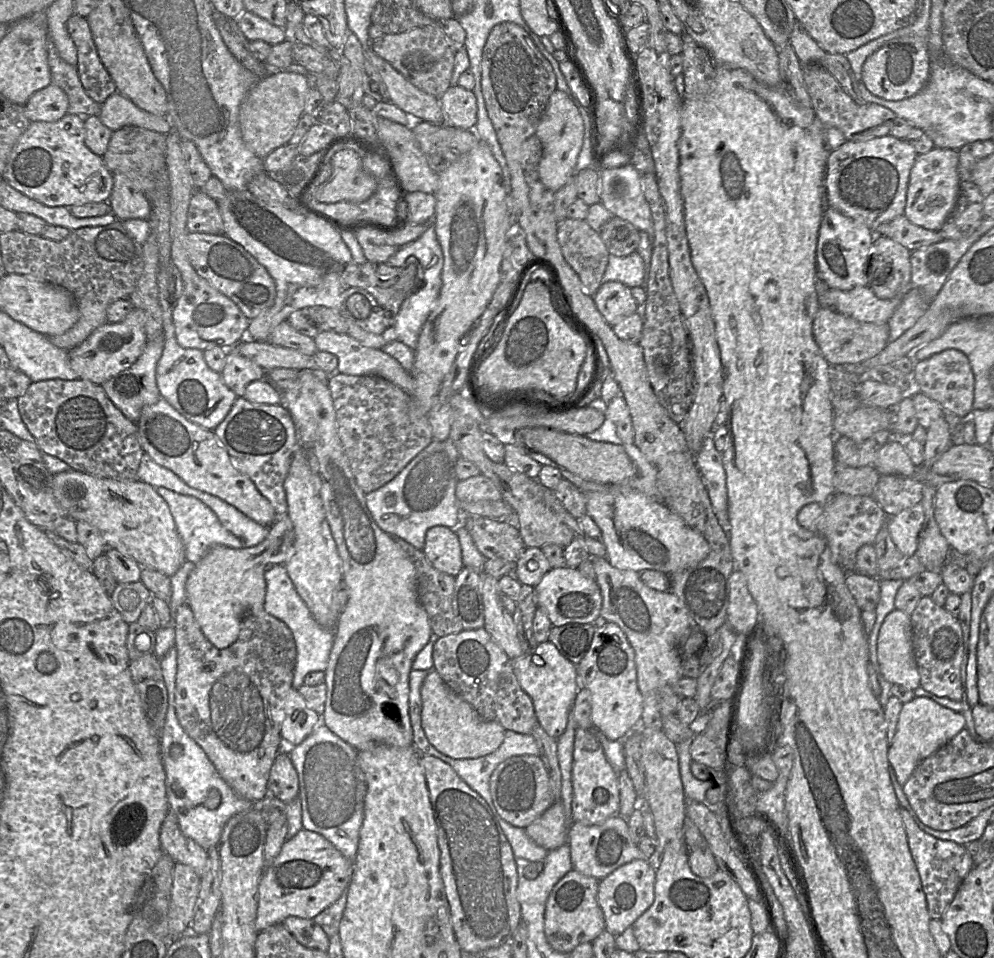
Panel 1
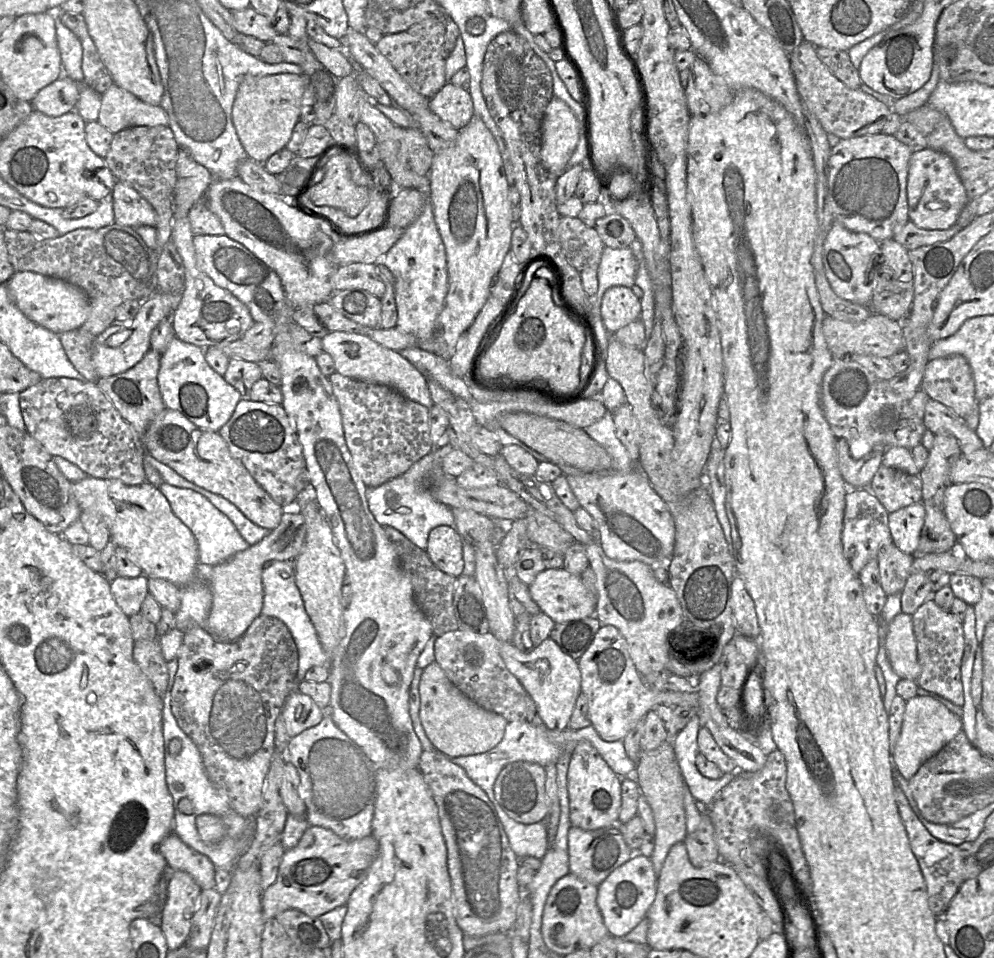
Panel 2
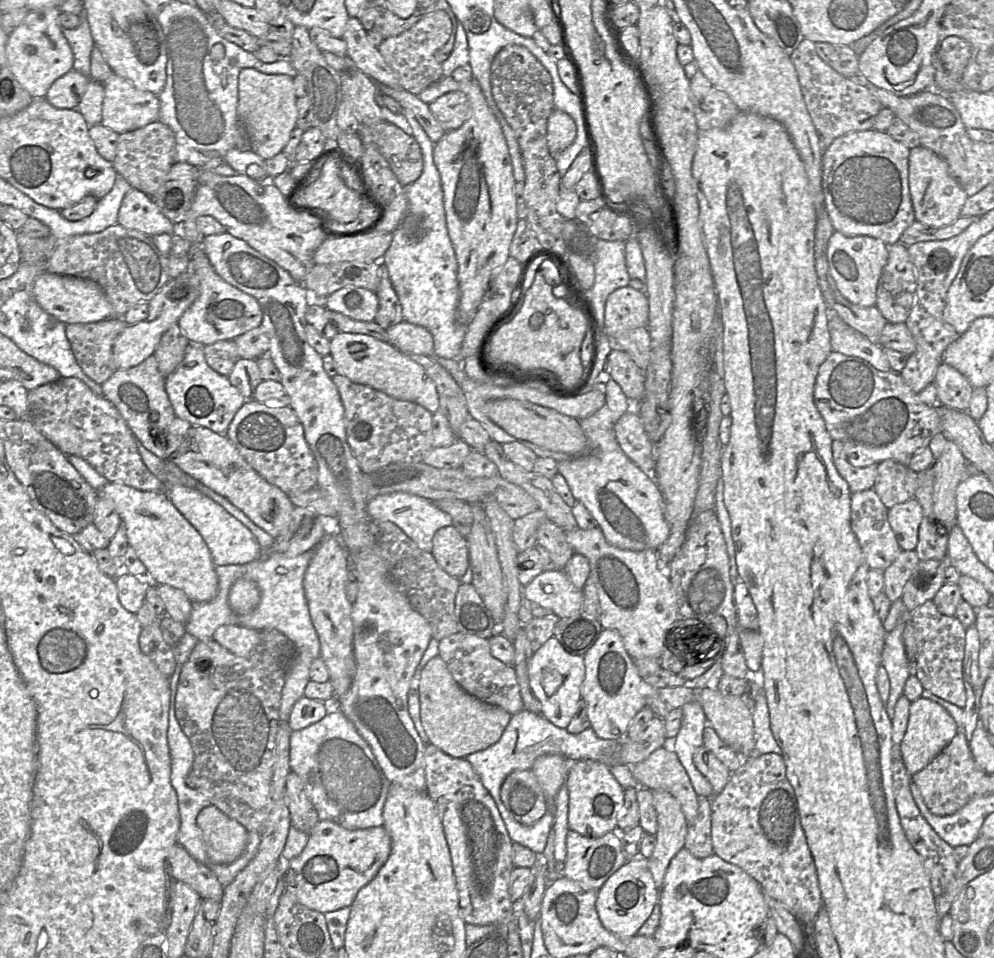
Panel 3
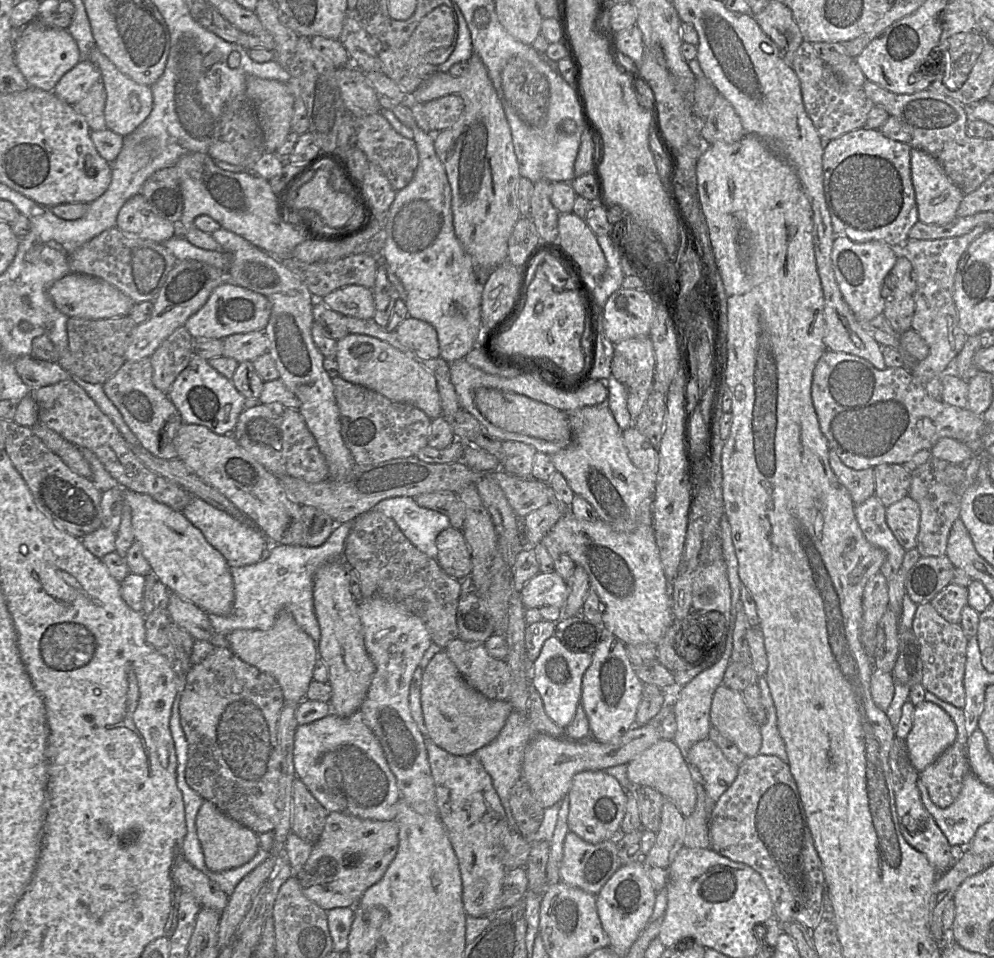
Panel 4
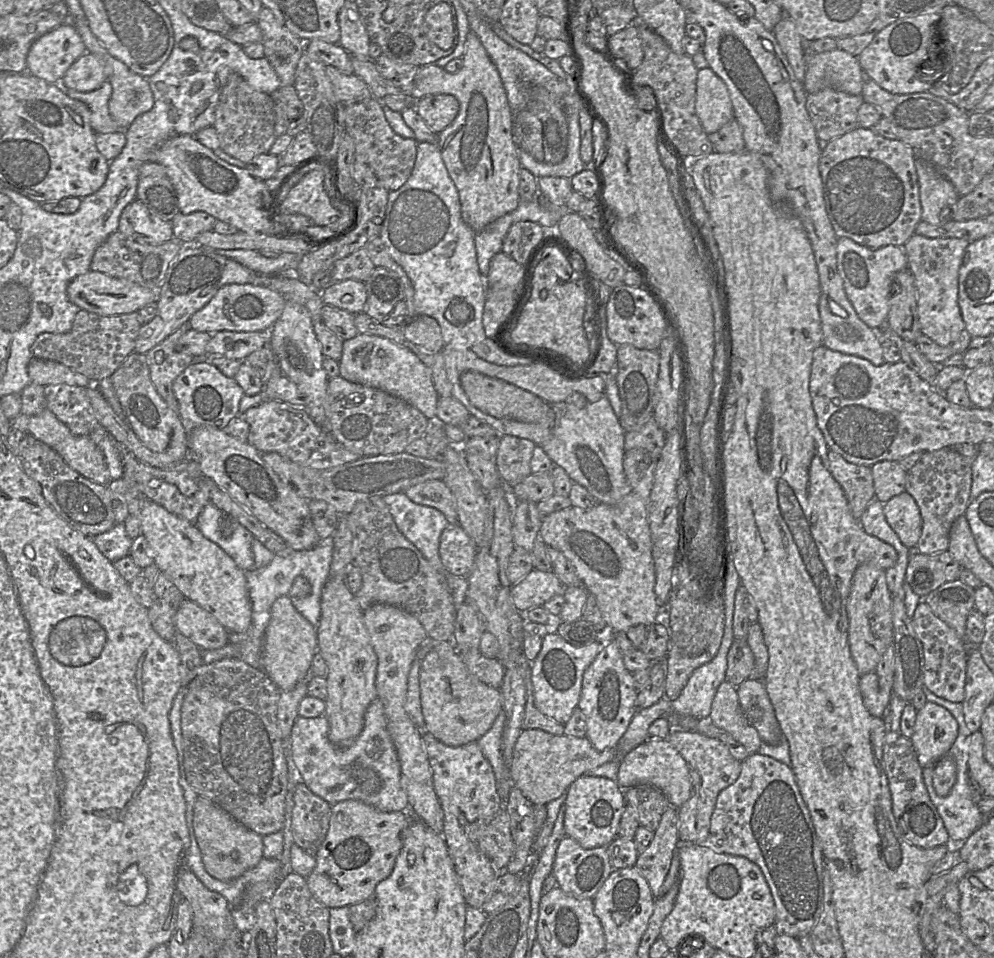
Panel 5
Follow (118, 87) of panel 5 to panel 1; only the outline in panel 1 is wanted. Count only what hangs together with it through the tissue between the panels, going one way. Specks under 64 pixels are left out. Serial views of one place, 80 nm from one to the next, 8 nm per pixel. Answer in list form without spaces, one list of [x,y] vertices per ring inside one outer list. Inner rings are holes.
[[[118,91],[101,105],[99,118],[113,132],[124,127],[140,127],[168,134],[171,122],[167,116],[157,116],[137,107]]]

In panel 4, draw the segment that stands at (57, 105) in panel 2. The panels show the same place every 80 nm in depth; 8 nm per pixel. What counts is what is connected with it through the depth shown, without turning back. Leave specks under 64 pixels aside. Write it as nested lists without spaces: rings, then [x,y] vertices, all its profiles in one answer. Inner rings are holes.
[[[80,60],[62,76],[53,92],[62,101],[75,105],[100,80],[99,68],[91,60]]]

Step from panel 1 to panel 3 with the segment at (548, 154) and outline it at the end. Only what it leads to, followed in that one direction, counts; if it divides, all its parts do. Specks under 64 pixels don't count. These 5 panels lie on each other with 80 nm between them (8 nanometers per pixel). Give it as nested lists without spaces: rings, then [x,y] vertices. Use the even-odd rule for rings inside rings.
[[[553,109],[547,121],[547,145],[552,155],[557,155],[575,140],[577,126],[573,118],[558,109]]]

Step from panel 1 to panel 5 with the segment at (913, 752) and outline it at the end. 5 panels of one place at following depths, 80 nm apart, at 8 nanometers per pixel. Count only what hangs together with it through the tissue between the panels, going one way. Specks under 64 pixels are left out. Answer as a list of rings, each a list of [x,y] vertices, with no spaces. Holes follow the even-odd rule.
[[[927,701],[917,710],[910,740],[922,768],[948,754],[958,734],[958,723],[944,707]]]

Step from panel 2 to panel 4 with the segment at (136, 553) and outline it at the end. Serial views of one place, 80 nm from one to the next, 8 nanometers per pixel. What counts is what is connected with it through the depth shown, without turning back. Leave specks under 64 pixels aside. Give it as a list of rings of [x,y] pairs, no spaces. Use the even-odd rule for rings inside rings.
[[[124,489],[124,501],[131,508],[135,540],[141,544],[151,573],[167,588],[193,602],[207,614],[226,616],[234,605],[231,568],[223,555],[210,545],[202,532],[182,512],[153,499],[148,494]]]

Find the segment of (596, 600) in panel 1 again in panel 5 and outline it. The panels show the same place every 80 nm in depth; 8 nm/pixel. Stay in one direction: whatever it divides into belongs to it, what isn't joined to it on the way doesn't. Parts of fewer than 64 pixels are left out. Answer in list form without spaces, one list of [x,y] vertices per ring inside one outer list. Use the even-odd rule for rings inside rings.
[[[533,569],[523,579],[512,585],[511,597],[515,608],[525,613],[527,610],[543,606],[553,596],[564,594],[564,585],[553,571]]]

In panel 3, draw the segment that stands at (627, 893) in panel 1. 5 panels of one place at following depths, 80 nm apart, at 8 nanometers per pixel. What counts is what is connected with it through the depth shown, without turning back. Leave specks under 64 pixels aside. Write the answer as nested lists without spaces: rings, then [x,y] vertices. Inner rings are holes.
[[[640,856],[627,860],[597,891],[596,911],[606,930],[620,939],[628,939],[637,935],[658,902],[659,889],[650,872],[649,861]]]

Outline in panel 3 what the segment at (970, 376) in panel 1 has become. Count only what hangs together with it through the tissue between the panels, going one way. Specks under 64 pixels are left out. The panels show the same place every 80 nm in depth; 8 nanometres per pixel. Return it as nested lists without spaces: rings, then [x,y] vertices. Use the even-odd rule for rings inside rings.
[[[942,362],[933,384],[937,389],[938,403],[967,412],[974,387],[958,370]]]

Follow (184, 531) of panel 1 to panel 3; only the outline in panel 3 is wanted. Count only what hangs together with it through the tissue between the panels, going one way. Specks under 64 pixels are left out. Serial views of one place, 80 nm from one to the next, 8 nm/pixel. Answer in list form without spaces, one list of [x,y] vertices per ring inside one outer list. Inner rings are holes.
[[[170,484],[167,486],[166,493],[173,505],[200,533],[210,550],[213,563],[216,566],[245,564],[263,557],[265,551],[252,532],[200,490],[183,485]]]

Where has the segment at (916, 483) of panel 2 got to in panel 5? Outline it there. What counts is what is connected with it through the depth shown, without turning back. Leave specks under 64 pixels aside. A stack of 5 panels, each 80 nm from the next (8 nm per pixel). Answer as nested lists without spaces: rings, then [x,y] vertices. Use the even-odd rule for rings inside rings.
[[[882,461],[871,466],[875,499],[885,504],[905,491],[906,475],[898,462]]]

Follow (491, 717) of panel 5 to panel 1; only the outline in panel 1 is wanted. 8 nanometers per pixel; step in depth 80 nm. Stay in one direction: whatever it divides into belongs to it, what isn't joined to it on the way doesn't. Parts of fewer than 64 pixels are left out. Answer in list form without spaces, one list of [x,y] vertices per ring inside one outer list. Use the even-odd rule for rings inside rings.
[[[431,669],[421,687],[421,723],[430,744],[453,759],[479,758],[496,751],[503,743],[505,729],[482,719],[473,707],[449,688],[437,671]]]

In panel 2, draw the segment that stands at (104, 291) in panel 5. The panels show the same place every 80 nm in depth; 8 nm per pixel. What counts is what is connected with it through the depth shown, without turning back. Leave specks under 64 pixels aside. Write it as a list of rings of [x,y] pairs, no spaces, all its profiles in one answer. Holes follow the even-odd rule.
[[[24,271],[15,272],[6,286],[11,299],[27,318],[58,335],[79,329],[89,316],[90,303],[85,292],[64,280]]]

